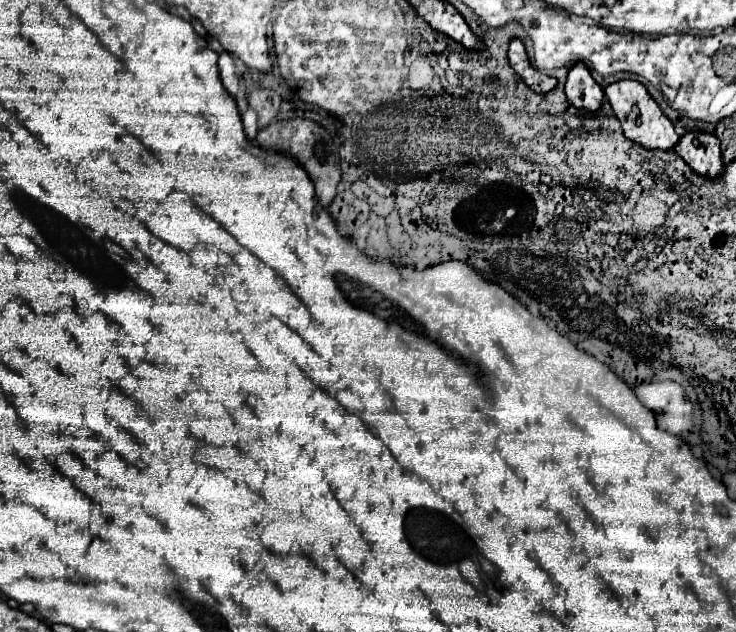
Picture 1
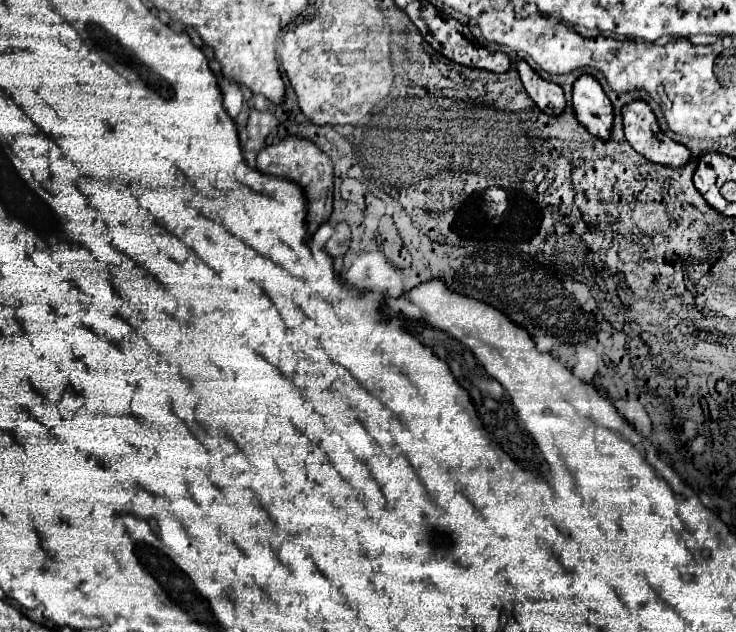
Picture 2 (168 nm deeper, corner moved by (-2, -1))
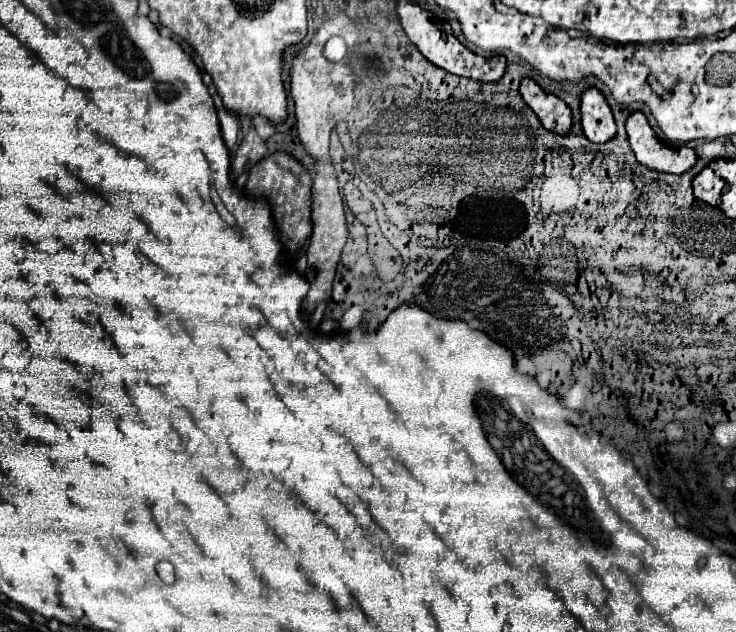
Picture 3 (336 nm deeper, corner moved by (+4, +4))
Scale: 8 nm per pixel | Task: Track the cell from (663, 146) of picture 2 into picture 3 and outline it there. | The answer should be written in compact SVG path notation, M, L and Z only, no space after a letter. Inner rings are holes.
M632 111L626 119L626 133L630 147L636 155L636 159L654 171L662 173L684 173L696 163L696 153L690 147L674 149L666 143L662 143L656 133L652 131L646 115L642 111Z

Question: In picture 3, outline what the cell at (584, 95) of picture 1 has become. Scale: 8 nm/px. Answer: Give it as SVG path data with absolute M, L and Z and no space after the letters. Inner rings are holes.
M596 87L584 89L580 97L580 115L584 135L592 143L606 143L616 133L616 123L604 95Z

